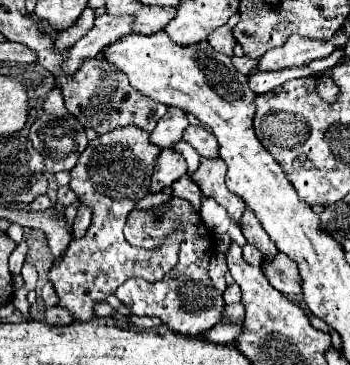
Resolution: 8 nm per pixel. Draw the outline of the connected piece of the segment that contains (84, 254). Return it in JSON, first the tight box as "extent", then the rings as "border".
{"extent":[49,129,183,321],"border":[[[115,129],[101,135],[101,139],[91,141],[89,149],[85,149],[71,171],[69,185],[77,193],[79,201],[93,209],[93,221],[85,237],[73,239],[55,261],[55,267],[49,271],[49,281],[59,295],[59,305],[65,307],[77,321],[93,319],[93,305],[113,295],[127,279],[141,277],[147,281],[159,281],[159,277],[169,273],[177,263],[179,243],[183,239],[181,231],[165,237],[165,243],[157,251],[133,247],[123,237],[127,213],[131,213],[135,203],[149,193],[151,173],[159,153],[161,149],[149,141],[149,133],[143,129]]]}

